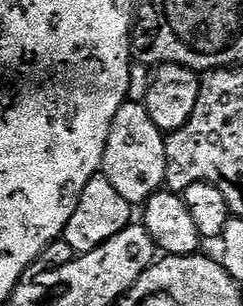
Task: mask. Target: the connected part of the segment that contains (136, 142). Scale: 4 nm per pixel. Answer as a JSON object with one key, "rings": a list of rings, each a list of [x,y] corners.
{"rings":[[[127,100],[120,112],[116,112],[116,120],[112,120],[112,128],[108,132],[100,174],[134,208],[141,207],[156,191],[165,187],[166,134],[152,124],[152,116],[148,116],[143,103]]]}

